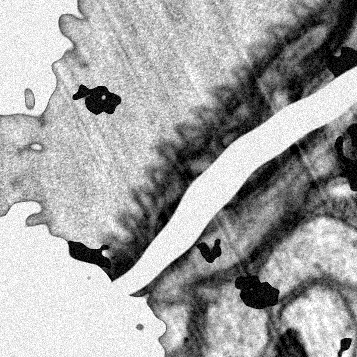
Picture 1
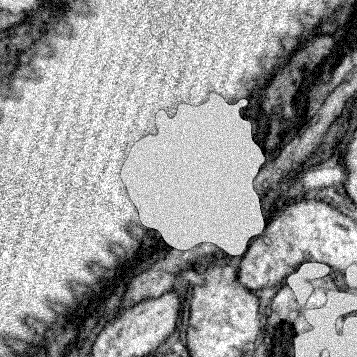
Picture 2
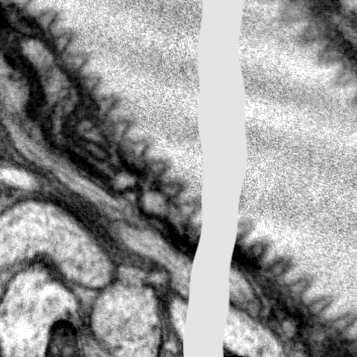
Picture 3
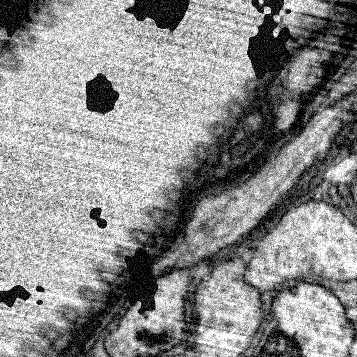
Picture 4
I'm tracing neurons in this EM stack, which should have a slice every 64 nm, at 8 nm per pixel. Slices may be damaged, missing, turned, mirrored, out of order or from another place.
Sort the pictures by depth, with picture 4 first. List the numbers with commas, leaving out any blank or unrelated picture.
4, 1, 2, 3

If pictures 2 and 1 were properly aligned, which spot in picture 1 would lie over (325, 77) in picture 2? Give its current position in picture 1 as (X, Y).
(317, 66)

